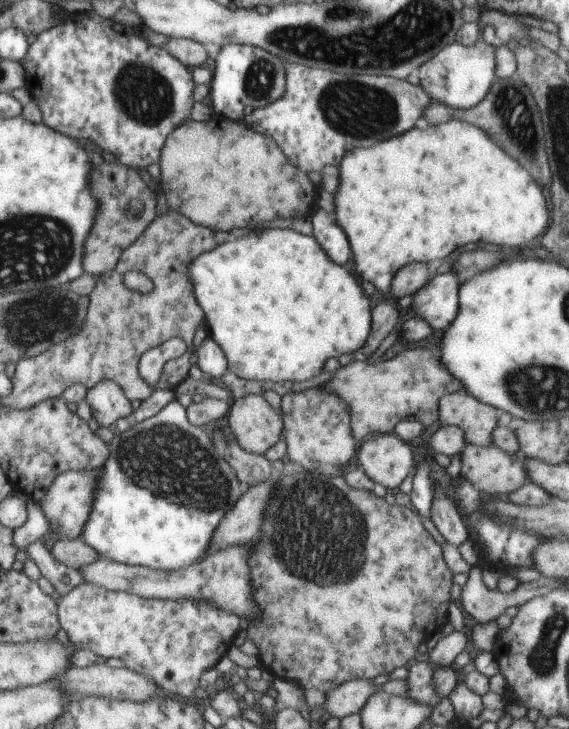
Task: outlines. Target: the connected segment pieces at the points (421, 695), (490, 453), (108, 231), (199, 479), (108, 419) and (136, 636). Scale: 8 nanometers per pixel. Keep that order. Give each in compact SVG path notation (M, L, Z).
M410 661L406 666L408 669L407 694L404 698L408 700L416 700L420 704L428 704L435 708L444 696L438 693L434 685L434 668L430 668L426 661Z
M466 444L460 456L460 476L491 497L506 496L528 481L522 459L494 445Z
M103 161L94 166L88 176L88 186L96 200L102 203L102 214L96 212L95 224L84 242L84 273L99 277L111 272L121 255L156 217L157 194L152 192L140 173L117 161Z
M174 397L170 401L170 404L160 410L158 414L142 422L132 424L126 431L121 432L120 436L114 436L109 443L111 444L111 452L108 460L100 468L102 474L100 474L98 488L96 488L96 494L94 494L92 510L90 510L90 514L86 518L86 524L82 528L82 540L90 548L94 548L102 558L132 566L145 566L152 568L152 570L176 570L192 566L192 564L201 561L205 556L204 552L208 554L208 548L210 548L210 542L214 538L216 526L222 522L222 518L225 518L226 512L240 498L240 484L235 470L228 464L225 458L222 458L222 454L214 456L214 452L219 448L214 448L214 440L210 431L200 426L192 426L188 420L186 408L180 404L180 400Z
M102 380L96 386L87 389L85 400L99 426L108 428L116 423L116 420L131 416L131 399L123 390L119 384L110 380Z
M88 582L75 586L59 598L60 628L62 628L74 649L90 650L99 659L118 658L132 670L152 682L160 690L194 698L205 670L219 667L233 644L240 628L240 619L232 612L226 612L206 598L182 598L180 600L145 599L128 593L114 592Z

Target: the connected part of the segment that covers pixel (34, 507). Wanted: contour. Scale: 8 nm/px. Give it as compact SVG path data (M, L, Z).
M27 500L28 518L26 522L14 531L12 540L18 550L26 550L32 541L39 541L40 538L48 536L52 532L52 524L46 518L46 513L42 506L35 500Z

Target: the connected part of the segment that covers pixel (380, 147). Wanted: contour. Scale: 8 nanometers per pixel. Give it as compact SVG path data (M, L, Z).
M446 122L446 124L438 124L438 126L428 126L428 128L414 128L402 136L384 140L372 148L356 148L350 150L342 156L339 165L340 179L339 188L334 194L334 211L336 224L344 229L344 234L348 238L348 242L354 244L352 252L354 252L354 264L356 264L356 272L370 280L374 284L376 290L380 290L382 294L390 292L390 282L394 278L394 274L412 262L432 262L432 260L442 260L446 256L450 256L456 248L462 248L466 244L474 244L474 242L484 242L484 244L496 244L496 246L518 246L518 244L528 244L534 238L538 238L540 234L546 232L549 224L548 208L546 208L546 198L544 192L540 190L540 186L536 184L536 180L528 174L528 170L524 170L516 160L512 160L482 128L466 124L466 122Z

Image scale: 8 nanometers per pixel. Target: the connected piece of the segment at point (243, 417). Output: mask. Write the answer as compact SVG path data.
M261 394L235 399L228 424L238 444L258 455L265 455L280 440L284 428L281 412L274 410Z

